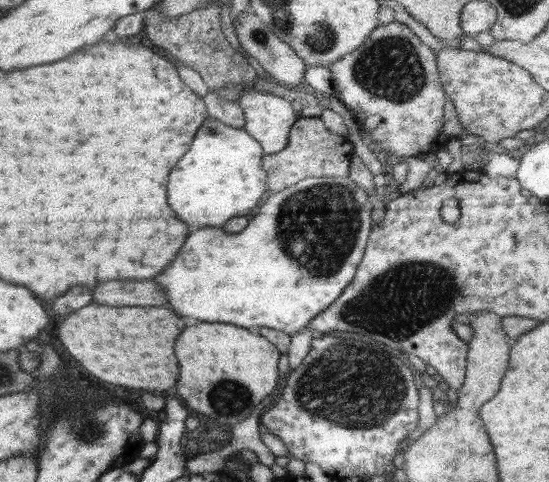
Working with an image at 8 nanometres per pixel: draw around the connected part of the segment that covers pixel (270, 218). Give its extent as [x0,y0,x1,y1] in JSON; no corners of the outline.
[156,177,373,336]

